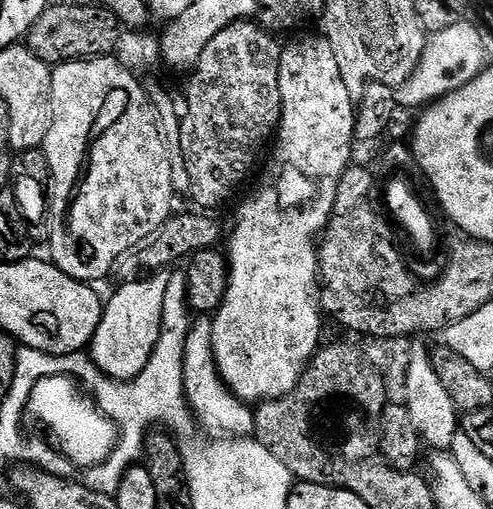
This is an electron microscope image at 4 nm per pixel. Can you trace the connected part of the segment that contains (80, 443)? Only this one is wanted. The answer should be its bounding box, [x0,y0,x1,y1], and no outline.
[27,377,116,465]

